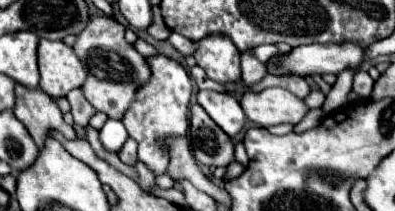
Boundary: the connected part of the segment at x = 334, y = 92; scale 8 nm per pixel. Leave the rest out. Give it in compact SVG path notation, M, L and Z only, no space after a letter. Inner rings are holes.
M357 68L353 70L343 70L337 74L337 82L333 84L331 92L327 94L325 102L323 102L323 110L327 114L339 110L339 108L345 108L349 102L347 102L347 92L351 90L351 82L353 82L353 74L357 72Z

